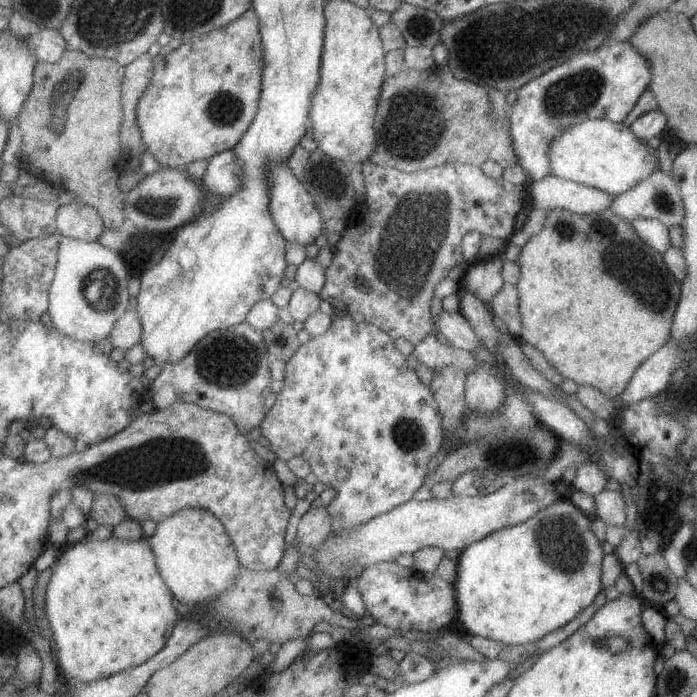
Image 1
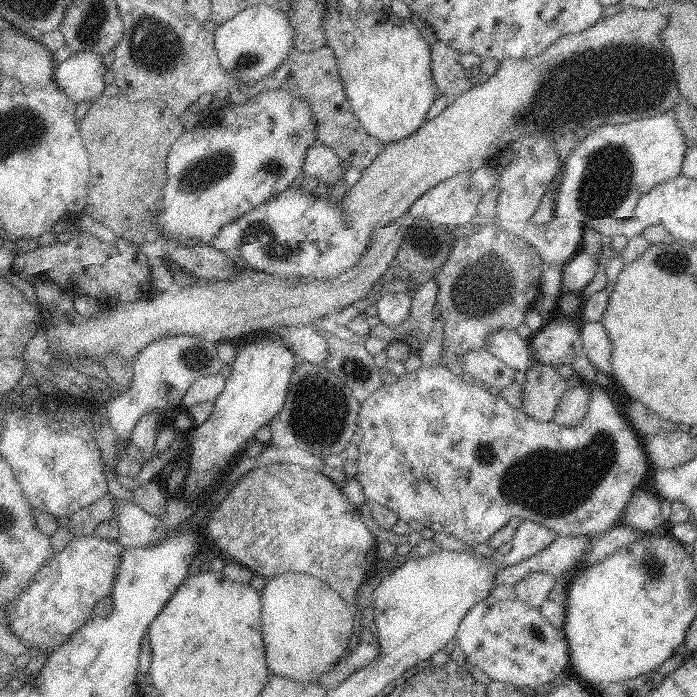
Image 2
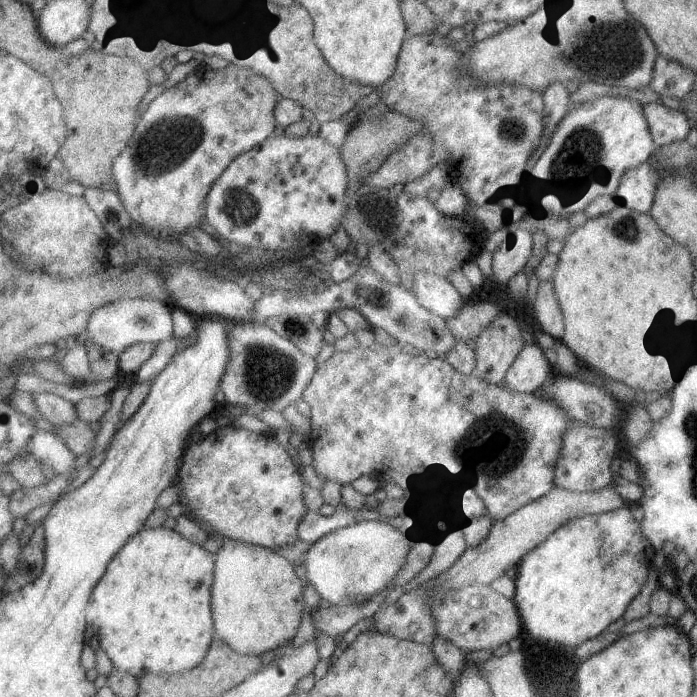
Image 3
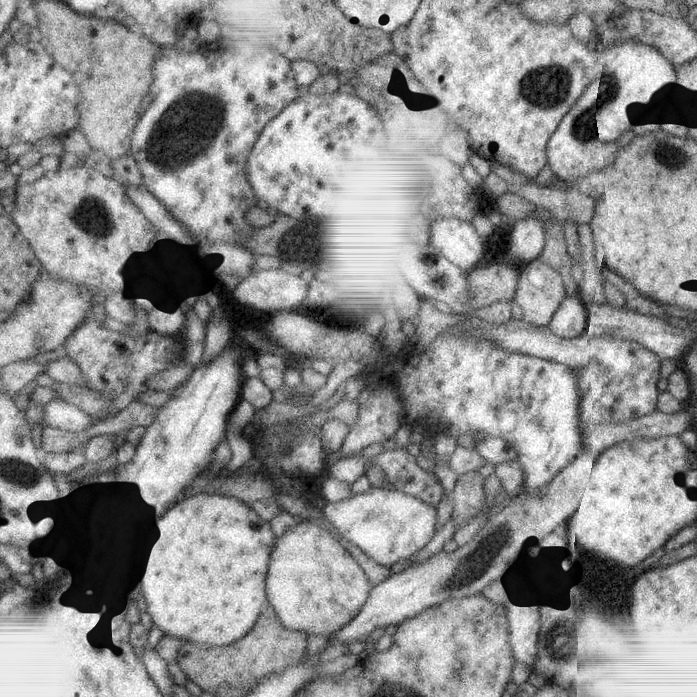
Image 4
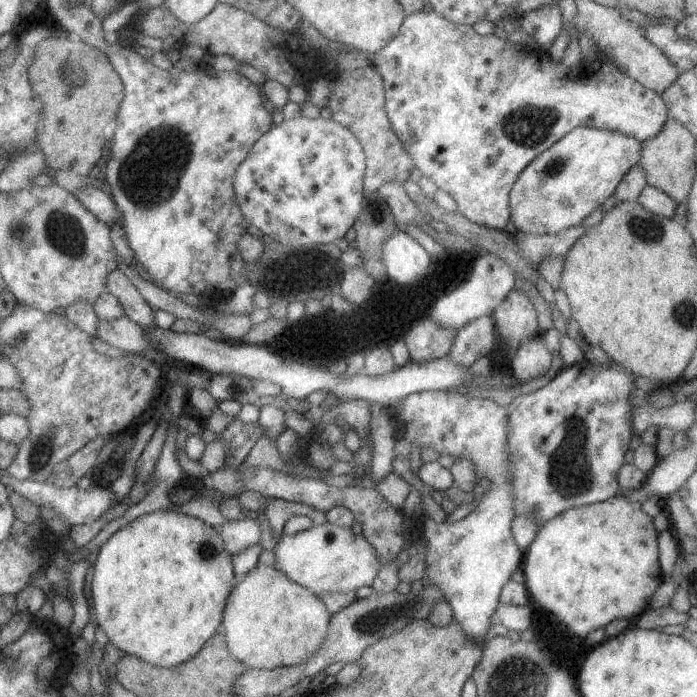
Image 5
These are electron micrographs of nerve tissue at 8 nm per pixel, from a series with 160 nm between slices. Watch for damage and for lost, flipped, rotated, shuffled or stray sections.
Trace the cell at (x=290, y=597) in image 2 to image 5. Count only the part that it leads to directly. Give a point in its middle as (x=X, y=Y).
(x=271, y=623)

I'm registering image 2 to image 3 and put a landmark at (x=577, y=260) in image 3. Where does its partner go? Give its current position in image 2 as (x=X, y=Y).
(x=631, y=292)

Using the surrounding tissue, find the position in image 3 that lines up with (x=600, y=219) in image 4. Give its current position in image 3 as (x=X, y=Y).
(x=569, y=265)

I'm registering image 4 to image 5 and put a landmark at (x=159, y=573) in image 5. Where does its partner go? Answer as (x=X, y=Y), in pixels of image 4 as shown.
(x=206, y=548)

